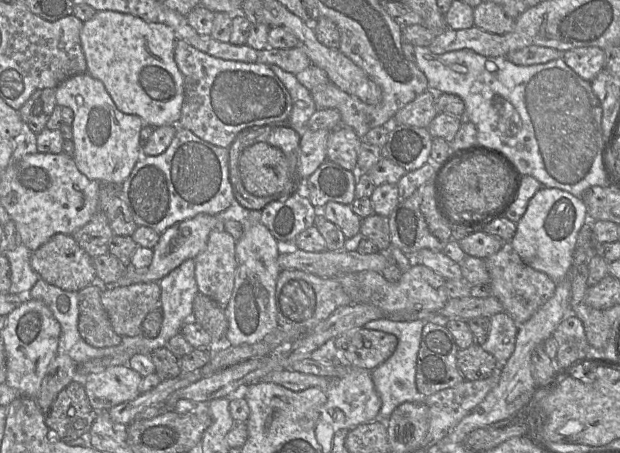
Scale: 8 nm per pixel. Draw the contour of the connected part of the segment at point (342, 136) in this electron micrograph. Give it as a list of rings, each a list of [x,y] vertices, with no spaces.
[[[347,126],[331,131],[327,140],[327,159],[349,171],[357,171],[357,156],[363,139]]]

